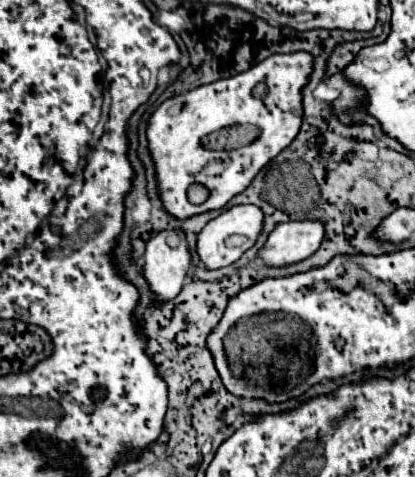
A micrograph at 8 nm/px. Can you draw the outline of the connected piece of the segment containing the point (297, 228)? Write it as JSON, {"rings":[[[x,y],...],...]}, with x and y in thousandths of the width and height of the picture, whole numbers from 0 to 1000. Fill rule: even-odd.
{"rings":[[[720,461],[672,470],[619,528],[619,541],[643,558],[696,558],[745,541],[778,503],[778,470],[764,461]]]}

